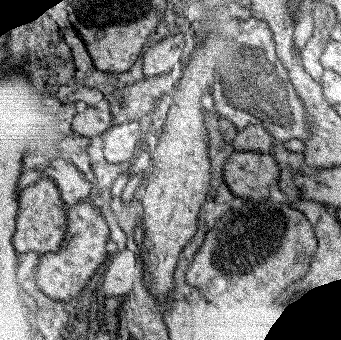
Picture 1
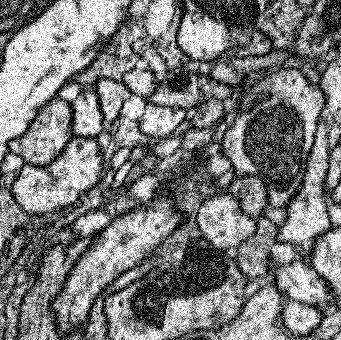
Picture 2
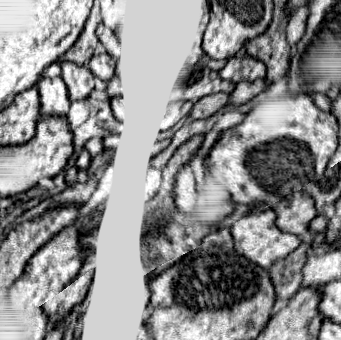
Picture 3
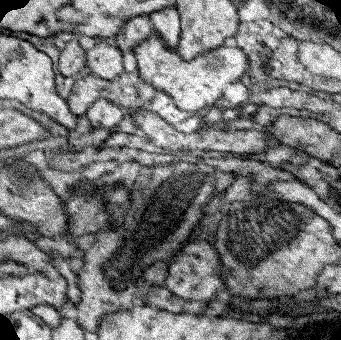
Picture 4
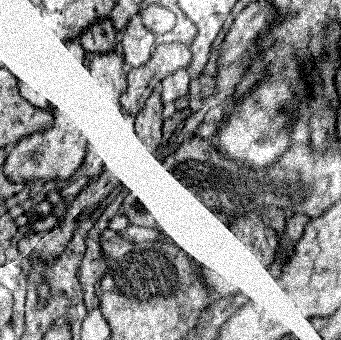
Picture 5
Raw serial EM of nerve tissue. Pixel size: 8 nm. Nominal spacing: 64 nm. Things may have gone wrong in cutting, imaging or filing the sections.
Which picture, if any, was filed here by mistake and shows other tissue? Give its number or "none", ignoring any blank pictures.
none

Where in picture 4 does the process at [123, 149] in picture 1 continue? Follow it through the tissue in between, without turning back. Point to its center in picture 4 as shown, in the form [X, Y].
[104, 115]

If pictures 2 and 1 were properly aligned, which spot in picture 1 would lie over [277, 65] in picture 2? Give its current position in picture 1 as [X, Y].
[208, 18]

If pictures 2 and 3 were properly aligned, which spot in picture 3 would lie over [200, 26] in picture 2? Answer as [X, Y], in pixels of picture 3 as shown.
[221, 27]

